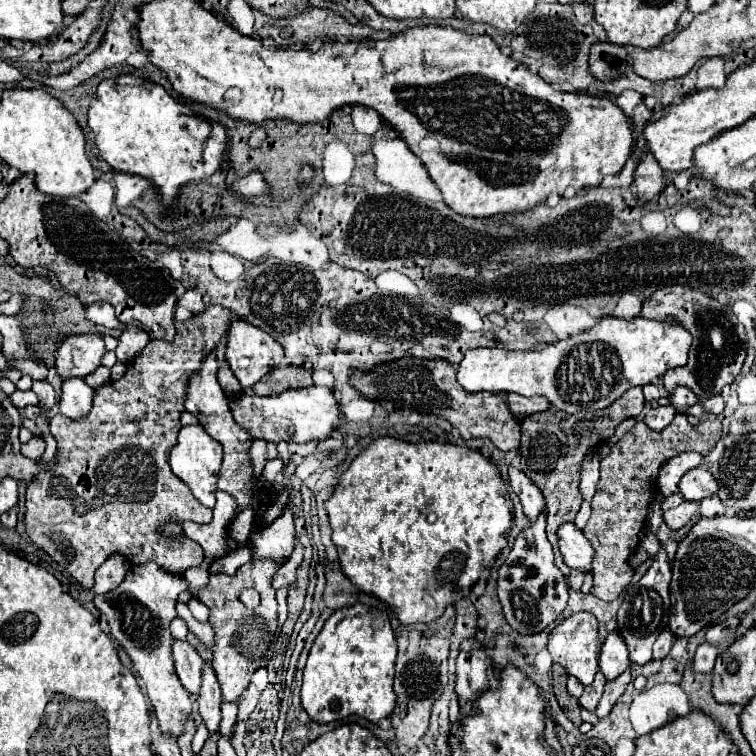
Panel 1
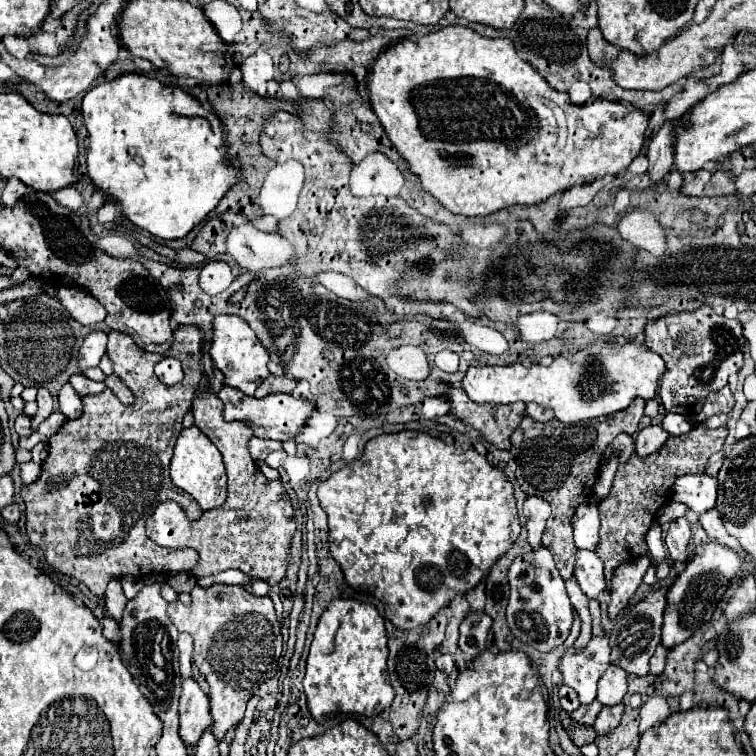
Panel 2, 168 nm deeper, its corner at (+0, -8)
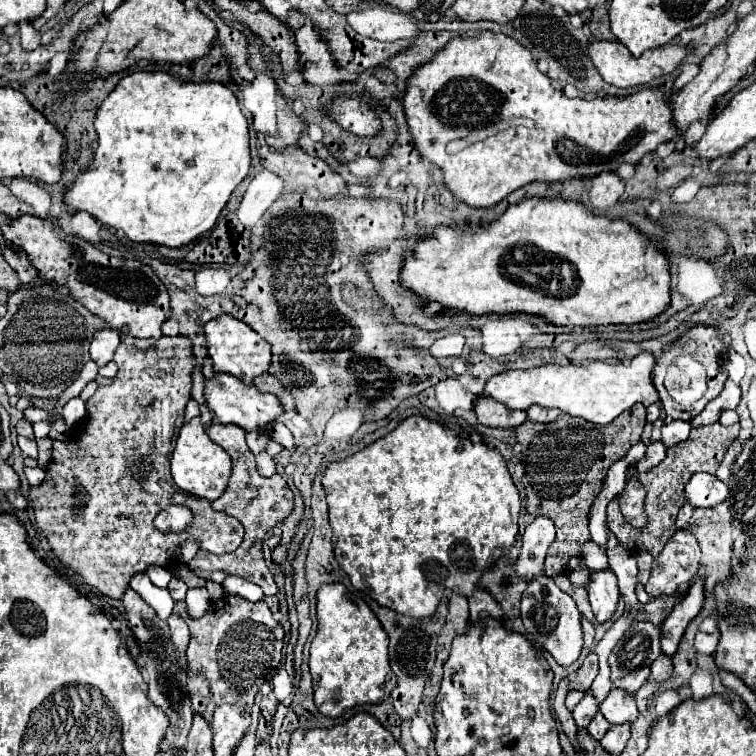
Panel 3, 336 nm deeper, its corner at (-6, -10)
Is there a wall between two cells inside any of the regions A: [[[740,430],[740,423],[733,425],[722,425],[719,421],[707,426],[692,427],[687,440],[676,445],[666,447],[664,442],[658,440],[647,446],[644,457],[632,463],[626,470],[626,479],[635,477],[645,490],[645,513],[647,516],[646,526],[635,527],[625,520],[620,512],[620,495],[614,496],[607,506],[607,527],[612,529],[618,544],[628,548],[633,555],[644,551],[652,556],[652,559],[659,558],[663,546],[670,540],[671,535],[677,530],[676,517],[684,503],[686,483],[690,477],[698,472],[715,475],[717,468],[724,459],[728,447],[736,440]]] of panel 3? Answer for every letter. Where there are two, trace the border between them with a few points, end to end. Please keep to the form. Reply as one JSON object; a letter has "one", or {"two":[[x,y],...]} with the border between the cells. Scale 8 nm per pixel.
{"A":{"two":[[667,447],[665,456],[645,472],[639,471],[636,468],[636,463]]}}

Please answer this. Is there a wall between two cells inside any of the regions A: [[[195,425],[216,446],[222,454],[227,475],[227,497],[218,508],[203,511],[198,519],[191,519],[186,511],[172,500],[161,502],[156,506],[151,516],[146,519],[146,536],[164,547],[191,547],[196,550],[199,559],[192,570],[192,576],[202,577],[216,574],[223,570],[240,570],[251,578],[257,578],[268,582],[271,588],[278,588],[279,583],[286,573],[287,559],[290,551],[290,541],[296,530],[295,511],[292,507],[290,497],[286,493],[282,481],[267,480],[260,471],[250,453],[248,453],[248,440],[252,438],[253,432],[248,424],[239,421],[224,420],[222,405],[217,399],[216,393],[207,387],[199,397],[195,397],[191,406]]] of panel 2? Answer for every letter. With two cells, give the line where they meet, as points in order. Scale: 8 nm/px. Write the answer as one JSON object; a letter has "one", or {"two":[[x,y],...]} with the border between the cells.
{"A":"one"}

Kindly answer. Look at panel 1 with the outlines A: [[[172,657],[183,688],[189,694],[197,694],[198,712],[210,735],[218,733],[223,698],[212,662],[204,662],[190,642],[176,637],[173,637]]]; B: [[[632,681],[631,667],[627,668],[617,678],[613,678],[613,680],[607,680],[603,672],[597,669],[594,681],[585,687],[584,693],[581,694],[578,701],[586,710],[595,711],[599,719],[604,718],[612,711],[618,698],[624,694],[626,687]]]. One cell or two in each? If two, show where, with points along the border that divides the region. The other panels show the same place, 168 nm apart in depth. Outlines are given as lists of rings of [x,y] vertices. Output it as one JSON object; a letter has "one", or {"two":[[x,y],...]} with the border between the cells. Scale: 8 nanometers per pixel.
{"A":{"two":[[202,660],[200,685],[197,693]]},"B":{"two":[[607,680],[603,686],[600,699],[594,708],[595,710]]}}

